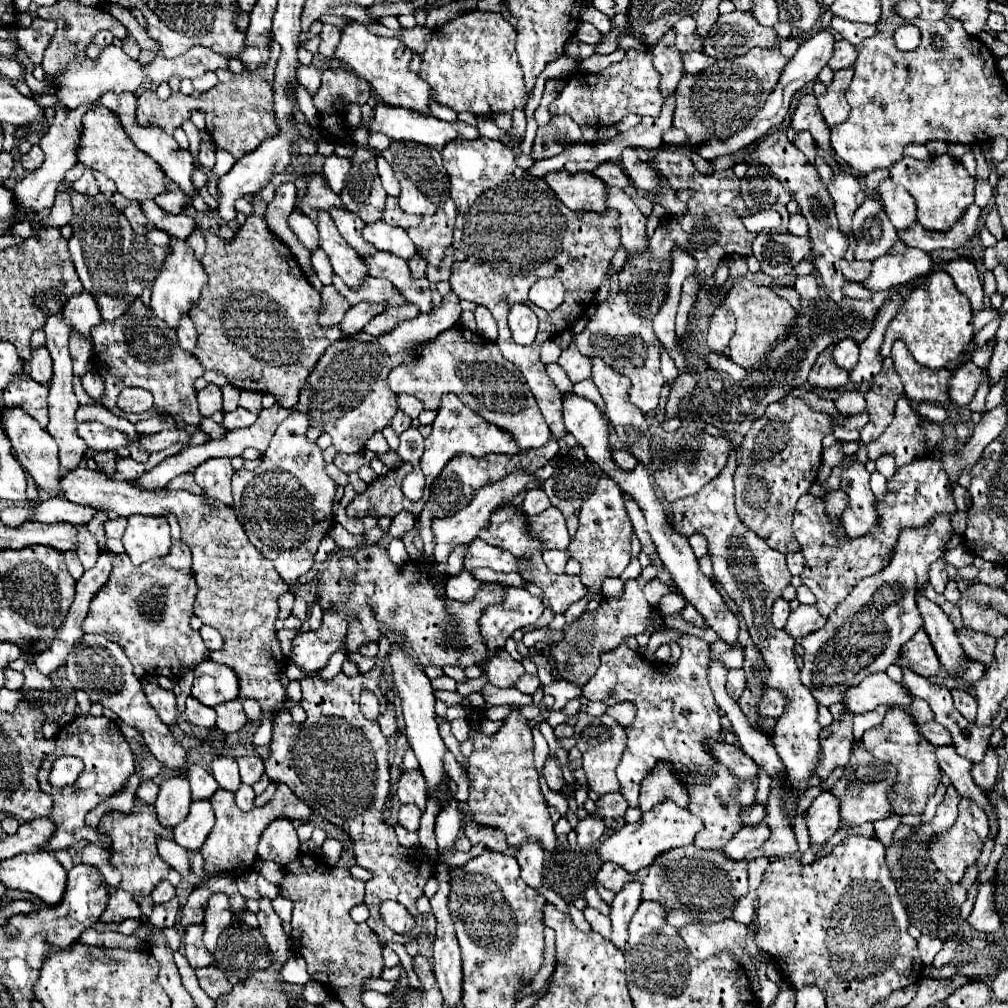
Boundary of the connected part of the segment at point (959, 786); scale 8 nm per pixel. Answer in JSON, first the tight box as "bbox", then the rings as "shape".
{"bbox":[936,747,998,837],"shape":[[[938,747],[936,749],[936,757],[938,757],[938,763],[942,767],[942,771],[950,777],[954,789],[962,795],[962,797],[970,797],[972,801],[976,801],[986,813],[988,813],[988,819],[990,819],[990,835],[996,837],[998,833],[998,823],[994,819],[994,813],[990,809],[990,801],[988,801],[988,795],[978,789],[970,777],[970,767],[972,763],[962,757],[956,747]]]}

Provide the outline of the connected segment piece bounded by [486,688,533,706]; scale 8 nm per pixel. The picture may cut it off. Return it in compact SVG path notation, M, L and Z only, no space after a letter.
M516 688L500 689L500 703L486 703L487 706L498 706L504 704L529 705L533 701L532 695L524 694Z

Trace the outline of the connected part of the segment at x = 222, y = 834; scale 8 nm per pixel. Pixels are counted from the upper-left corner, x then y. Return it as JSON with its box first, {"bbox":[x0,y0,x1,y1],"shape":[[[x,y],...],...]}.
{"bbox":[198,783,312,885],"shape":[[[284,783],[278,785],[278,791],[274,793],[274,797],[266,805],[254,807],[250,811],[242,811],[236,805],[234,795],[228,793],[228,791],[224,791],[224,789],[218,789],[218,793],[214,793],[210,797],[210,801],[212,801],[212,807],[214,807],[214,813],[216,813],[216,825],[214,825],[214,829],[210,831],[208,839],[202,845],[204,877],[198,877],[198,885],[206,883],[212,877],[232,877],[232,879],[236,880],[246,875],[248,871],[252,871],[254,861],[258,857],[258,851],[256,851],[258,841],[260,841],[264,829],[272,821],[276,821],[280,817],[286,817],[290,821],[306,821],[312,815],[312,809],[304,801],[300,801],[288,789],[288,785],[284,785]]]}

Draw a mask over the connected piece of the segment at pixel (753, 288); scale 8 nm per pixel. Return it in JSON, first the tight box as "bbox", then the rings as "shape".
{"bbox":[720,279,796,369],"shape":[[[750,279],[734,281],[728,293],[722,297],[720,305],[724,305],[724,309],[736,317],[736,331],[730,339],[730,359],[746,369],[760,365],[762,359],[772,351],[774,343],[778,345],[788,333],[788,329],[796,323],[796,311],[786,299],[778,297],[772,287],[756,285]]]}

